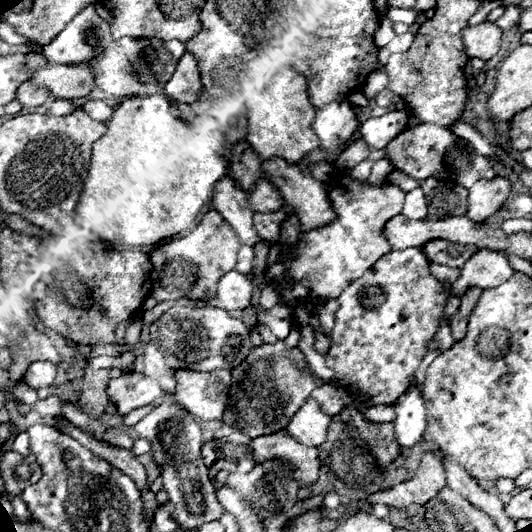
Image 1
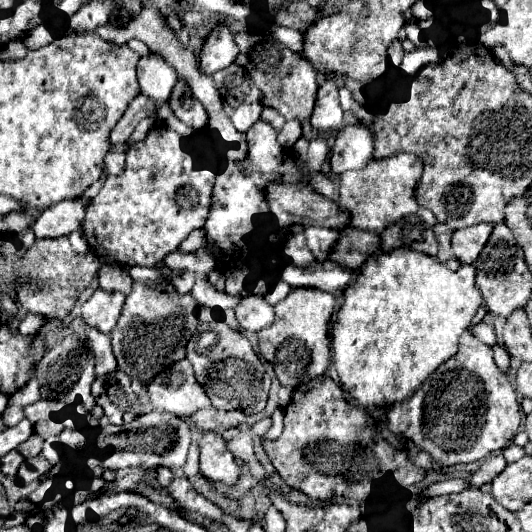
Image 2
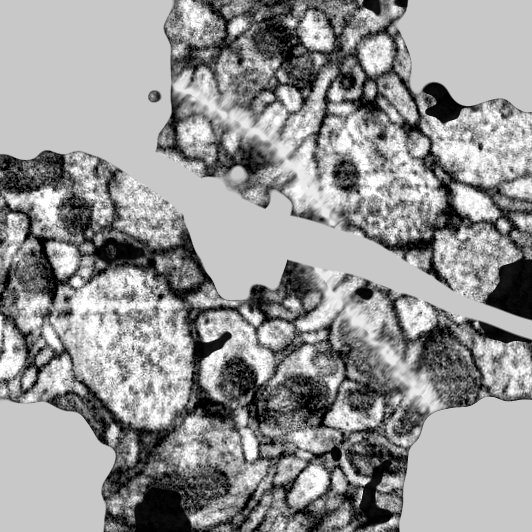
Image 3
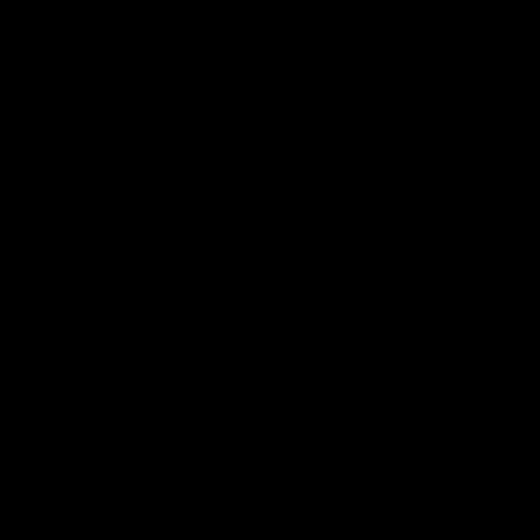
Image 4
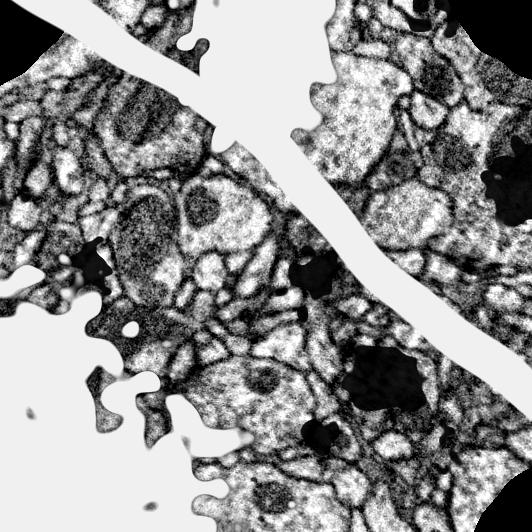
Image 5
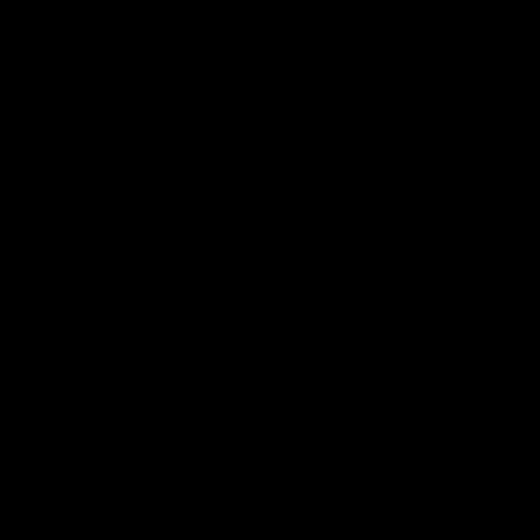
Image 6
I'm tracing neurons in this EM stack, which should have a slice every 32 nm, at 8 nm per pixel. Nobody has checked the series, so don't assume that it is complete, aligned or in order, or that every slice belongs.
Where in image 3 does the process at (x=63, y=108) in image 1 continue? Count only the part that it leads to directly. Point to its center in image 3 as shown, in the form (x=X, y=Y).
(x=27, y=381)

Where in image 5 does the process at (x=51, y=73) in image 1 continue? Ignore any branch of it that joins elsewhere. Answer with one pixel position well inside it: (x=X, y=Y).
(x=390, y=18)

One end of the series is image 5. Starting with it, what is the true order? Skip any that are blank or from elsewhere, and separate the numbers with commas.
5, 3, 2, 1

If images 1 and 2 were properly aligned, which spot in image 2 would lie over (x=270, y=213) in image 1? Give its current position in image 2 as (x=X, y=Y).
(x=307, y=247)

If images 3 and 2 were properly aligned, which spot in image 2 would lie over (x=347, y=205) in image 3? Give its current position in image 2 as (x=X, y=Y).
(x=187, y=227)

